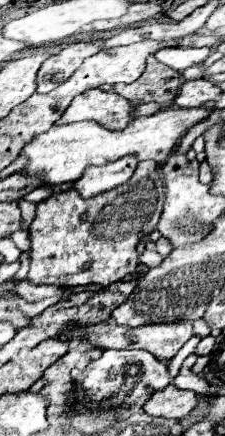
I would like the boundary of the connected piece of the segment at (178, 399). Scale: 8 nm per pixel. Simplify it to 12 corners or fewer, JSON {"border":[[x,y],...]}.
{"border":[[175,385],[155,391],[143,411],[183,419],[197,405],[193,391]]}

